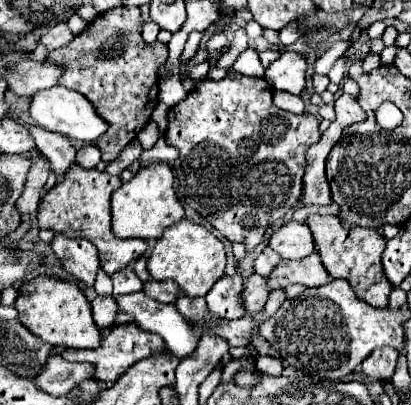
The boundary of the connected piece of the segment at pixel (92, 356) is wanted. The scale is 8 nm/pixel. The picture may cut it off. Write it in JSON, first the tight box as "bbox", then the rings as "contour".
{"bbox":[62,325,164,381],"contour":[[[112,325],[110,333],[102,337],[102,343],[98,349],[64,349],[62,357],[66,361],[78,361],[78,363],[92,363],[94,365],[94,379],[96,381],[116,381],[128,367],[132,367],[136,361],[150,357],[154,353],[164,351],[162,337],[156,337],[154,333],[136,329],[136,325]]]}

